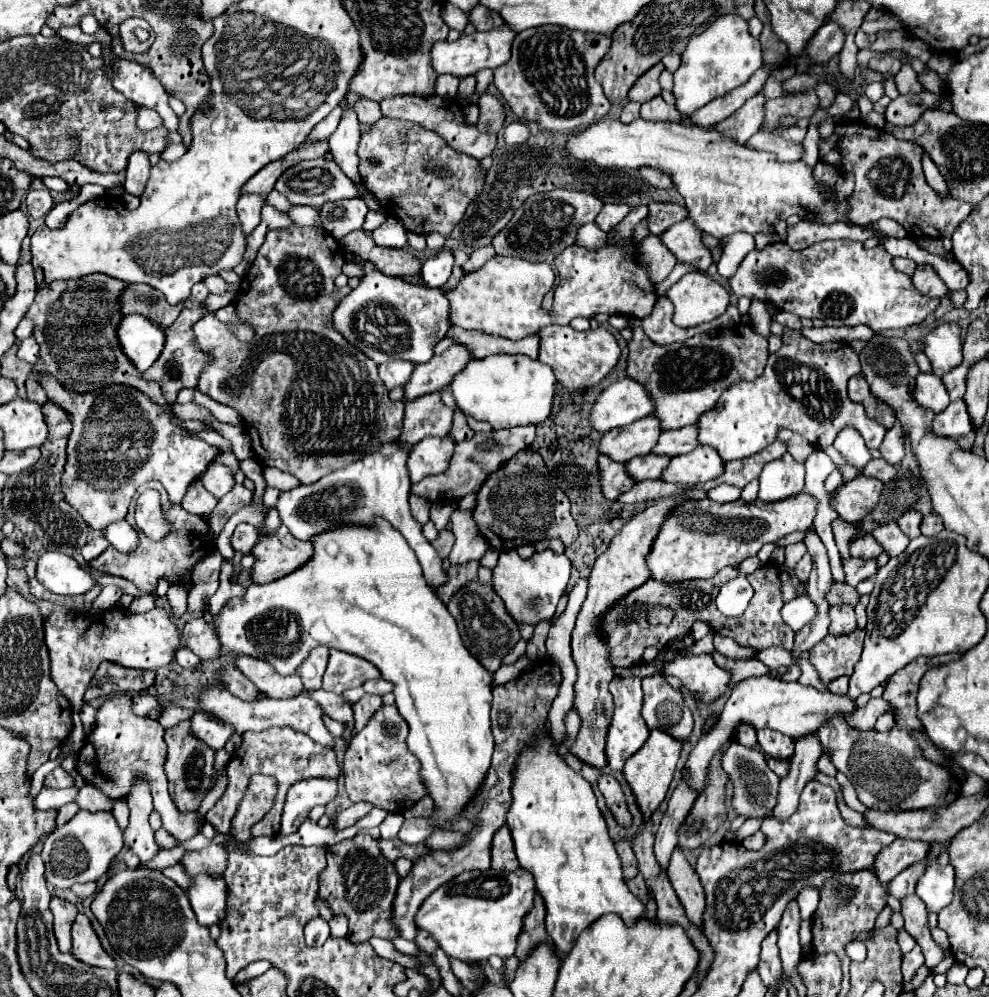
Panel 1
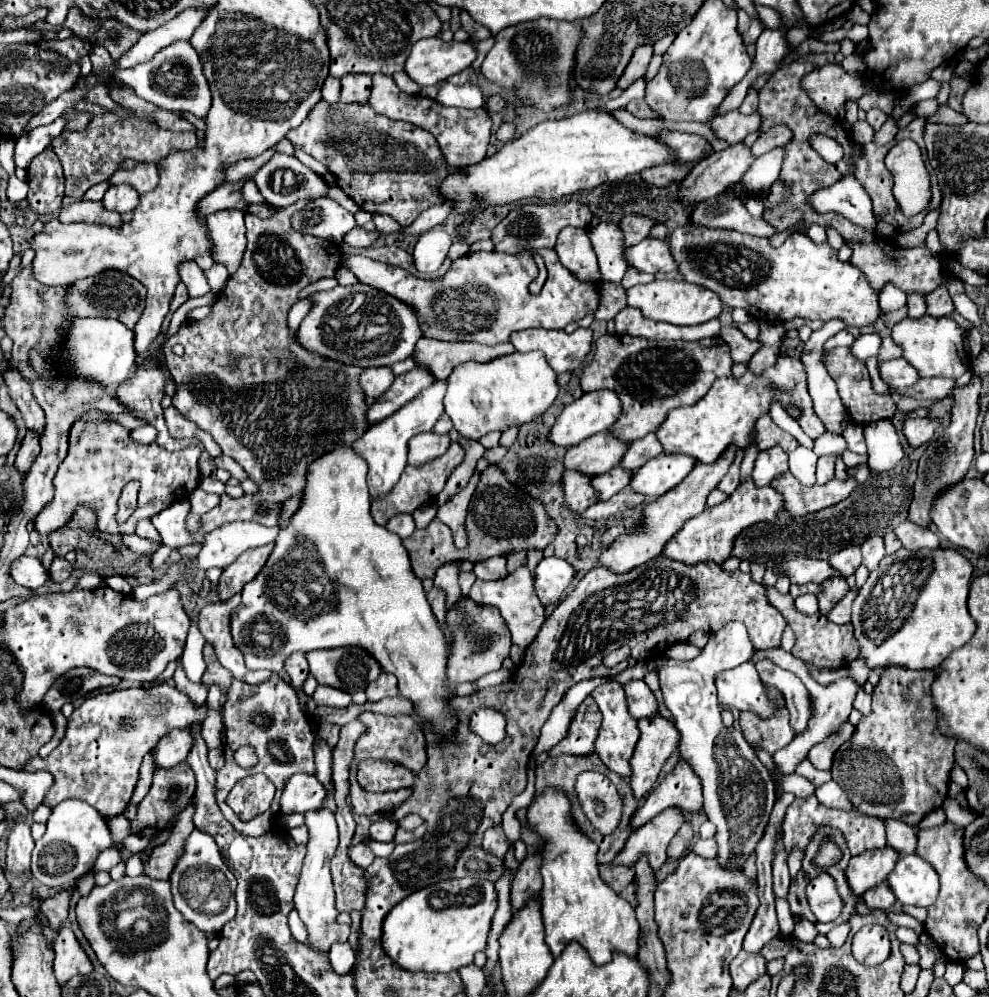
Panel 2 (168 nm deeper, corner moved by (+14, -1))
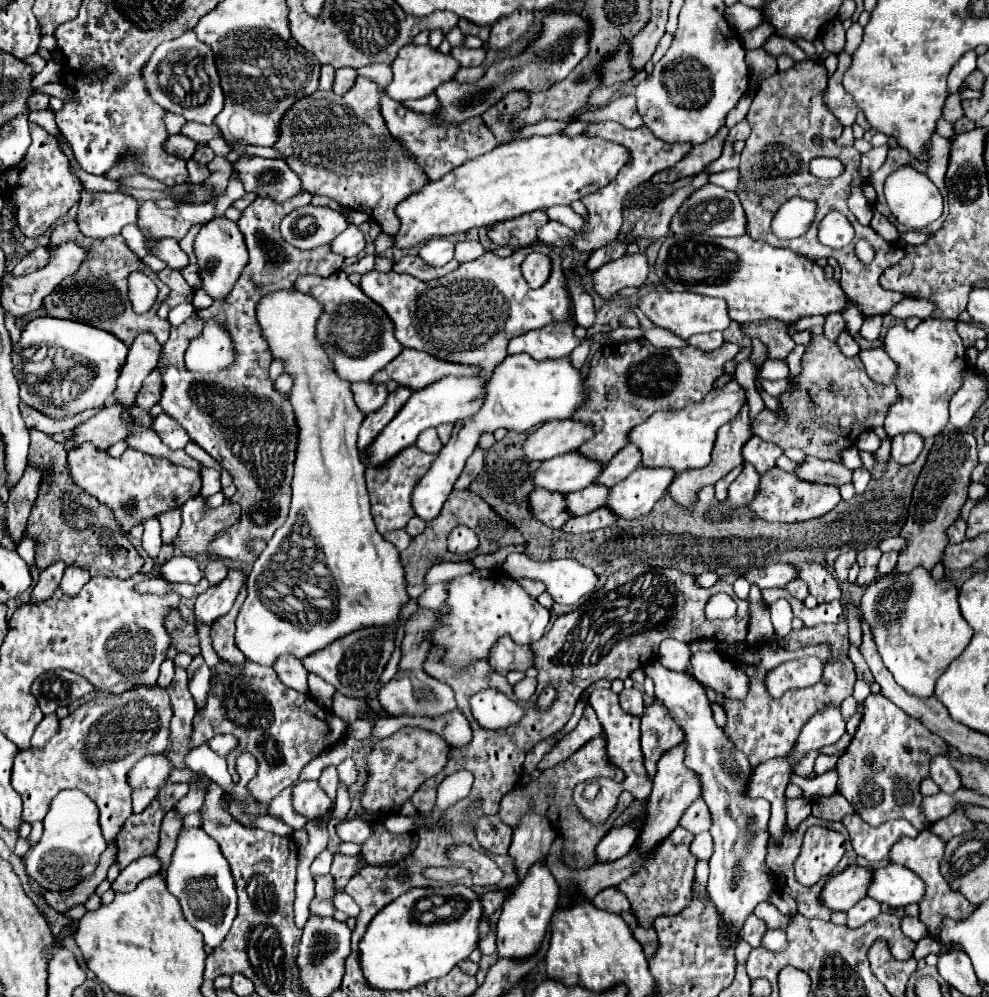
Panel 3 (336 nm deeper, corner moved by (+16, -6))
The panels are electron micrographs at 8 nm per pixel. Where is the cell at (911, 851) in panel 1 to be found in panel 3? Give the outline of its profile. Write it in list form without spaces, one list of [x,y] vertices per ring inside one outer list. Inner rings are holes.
[[[850,865],[842,873],[834,875],[822,893],[822,899],[832,911],[848,911],[860,899],[868,895],[868,885],[872,883],[874,869]]]

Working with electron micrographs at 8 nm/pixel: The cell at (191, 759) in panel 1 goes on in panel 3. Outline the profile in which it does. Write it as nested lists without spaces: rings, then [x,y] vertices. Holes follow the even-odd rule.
[[[166,783],[158,789],[158,795],[140,815],[130,815],[122,825],[116,843],[118,843],[118,861],[124,869],[134,859],[150,855],[156,851],[158,831],[164,815],[188,793],[186,783]]]

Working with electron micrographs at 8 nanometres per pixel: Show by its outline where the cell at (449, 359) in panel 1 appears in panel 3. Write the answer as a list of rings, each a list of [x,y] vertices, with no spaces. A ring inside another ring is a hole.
[[[398,387],[396,391],[392,391],[388,395],[388,401],[378,411],[366,415],[366,419],[362,421],[360,431],[358,431],[358,449],[368,447],[368,443],[394,419],[394,415],[402,409],[402,405],[408,401],[408,397],[412,393],[414,391],[410,387]]]

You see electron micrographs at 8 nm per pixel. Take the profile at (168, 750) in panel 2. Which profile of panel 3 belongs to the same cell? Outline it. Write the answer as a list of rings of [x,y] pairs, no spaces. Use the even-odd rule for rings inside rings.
[[[164,753],[148,755],[136,763],[136,767],[128,773],[128,783],[132,789],[138,787],[162,787],[172,771],[172,763]]]

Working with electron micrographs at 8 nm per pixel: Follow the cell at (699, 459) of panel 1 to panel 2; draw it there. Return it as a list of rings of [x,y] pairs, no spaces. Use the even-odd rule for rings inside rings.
[[[658,454],[658,458],[652,458],[634,472],[630,488],[636,494],[658,498],[680,484],[690,474],[694,464],[696,460],[686,454]]]

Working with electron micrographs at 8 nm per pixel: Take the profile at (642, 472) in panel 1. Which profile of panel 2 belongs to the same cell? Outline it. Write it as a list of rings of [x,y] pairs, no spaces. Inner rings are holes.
[[[614,466],[614,470],[600,474],[600,476],[594,476],[592,486],[598,492],[600,500],[610,500],[616,492],[620,492],[622,488],[628,486],[630,478],[632,478],[632,472],[622,470],[620,466]]]

